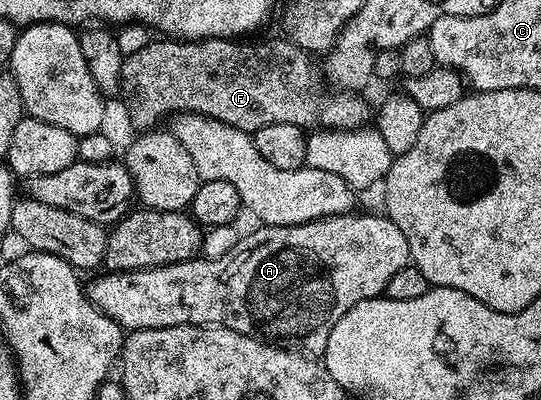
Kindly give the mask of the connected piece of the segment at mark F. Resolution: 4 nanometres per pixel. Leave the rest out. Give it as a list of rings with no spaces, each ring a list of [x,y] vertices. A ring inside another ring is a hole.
[[[157,38],[161,40],[153,40],[150,44],[145,44],[142,48],[137,48],[132,53],[131,51],[126,55],[125,61],[123,62],[123,70],[121,71],[121,91],[119,93],[120,99],[125,99],[125,104],[129,107],[129,120],[131,123],[137,127],[137,130],[153,130],[158,127],[157,124],[160,122],[164,116],[172,117],[174,114],[192,114],[194,116],[206,116],[207,118],[211,118],[212,120],[218,120],[219,122],[223,122],[224,124],[230,124],[231,126],[235,126],[239,130],[243,130],[247,133],[255,133],[258,132],[260,128],[263,126],[271,126],[275,122],[291,122],[295,126],[299,126],[300,128],[306,130],[336,130],[338,132],[352,132],[354,128],[364,128],[366,125],[370,123],[369,120],[369,104],[364,100],[364,95],[358,94],[356,92],[347,92],[344,90],[334,90],[326,81],[323,79],[322,73],[320,71],[317,72],[313,69],[313,60],[314,57],[310,55],[310,53],[304,52],[303,49],[300,48],[298,44],[294,44],[292,40],[288,38],[280,38],[281,40],[269,40],[266,44],[245,44],[249,42],[242,42],[240,39],[234,38],[232,40],[179,40],[176,38]]]

